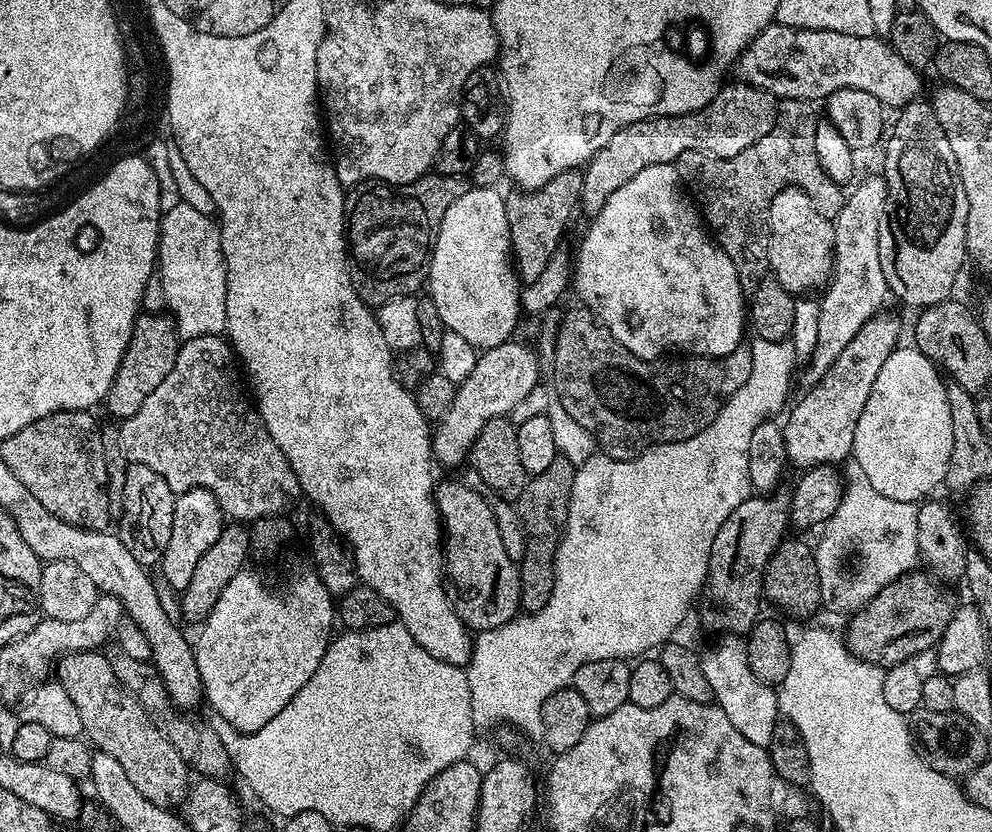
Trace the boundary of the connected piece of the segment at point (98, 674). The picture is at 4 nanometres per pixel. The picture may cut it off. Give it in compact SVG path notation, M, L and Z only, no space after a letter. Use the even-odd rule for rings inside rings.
M103 651L67 652L59 657L54 676L70 694L84 727L83 735L101 752L110 754L126 770L130 782L150 802L159 808L171 809L180 806L188 794L190 765L170 746L170 742L154 726L154 722L142 710L142 706L124 689L114 674L107 655ZM92 740L93 741L92 741ZM176 804L176 805L172 805Z

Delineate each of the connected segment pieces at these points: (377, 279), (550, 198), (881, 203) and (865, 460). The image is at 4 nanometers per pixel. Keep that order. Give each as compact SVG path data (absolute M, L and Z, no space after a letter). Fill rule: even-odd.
M429 174L418 177L409 184L385 184L365 182L351 185L344 198L344 235L348 242L350 263L348 269L352 283L362 302L379 306L399 296L410 296L425 287L428 279L428 264L432 261L432 248L446 210L457 198L462 198L470 187L468 176L442 176Z
M572 169L556 175L544 188L514 190L505 197L514 264L525 283L536 280L546 270L554 250L563 241L561 238L566 224L579 205L583 181L583 173L579 169Z
M883 175L864 179L847 195L844 206L834 223L834 254L832 255L832 279L819 297L818 346L814 346L812 359L807 361L804 372L805 385L811 386L824 377L826 370L834 366L838 354L854 339L854 334L881 311L884 299L890 293L886 274L882 274L882 258L878 258L878 230L886 216L888 184Z
M898 346L891 352L874 380L865 409L858 418L852 458L865 471L870 486L878 494L896 502L916 504L929 497L936 486L943 485L946 470L949 469L954 434L951 433L949 398L946 396L947 385L943 375L933 361L926 358L915 346L904 347Z

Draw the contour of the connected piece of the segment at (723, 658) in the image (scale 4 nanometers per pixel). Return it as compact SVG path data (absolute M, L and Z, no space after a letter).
M724 638L700 657L702 674L706 674L706 682L710 682L712 699L730 718L730 722L738 729L742 738L750 738L758 746L767 748L774 734L776 721L781 719L780 697L777 689L770 684L763 684L750 670L748 650L745 641L740 638Z

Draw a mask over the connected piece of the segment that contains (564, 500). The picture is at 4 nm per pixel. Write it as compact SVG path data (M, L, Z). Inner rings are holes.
M557 454L554 462L542 474L531 477L522 490L514 507L520 520L524 523L526 534L526 554L519 561L520 569L520 602L528 612L537 612L550 598L554 590L556 577L556 551L560 538L564 535L564 525L568 522L568 507L576 481L577 465L566 457Z

